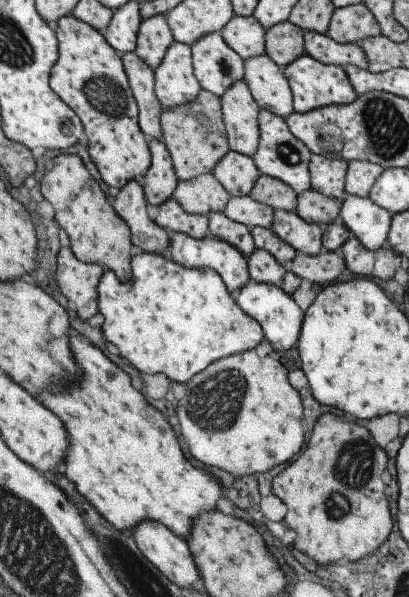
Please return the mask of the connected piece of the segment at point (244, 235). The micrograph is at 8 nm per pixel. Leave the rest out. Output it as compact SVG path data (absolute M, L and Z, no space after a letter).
M223 211L208 213L206 217L209 221L209 235L233 245L246 258L255 250L255 243L249 227L228 219Z

